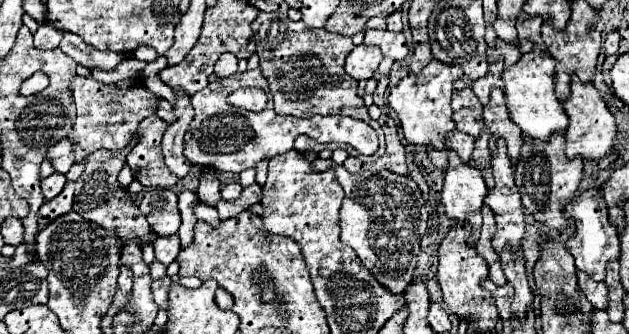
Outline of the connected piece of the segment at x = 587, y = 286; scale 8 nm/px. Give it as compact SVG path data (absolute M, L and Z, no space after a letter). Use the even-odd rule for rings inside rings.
M577 272L579 276L579 288L583 290L583 294L587 296L587 300L597 308L597 310L605 310L607 308L607 286L605 282L595 282L591 280L585 272Z

